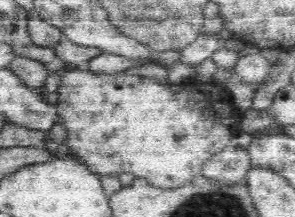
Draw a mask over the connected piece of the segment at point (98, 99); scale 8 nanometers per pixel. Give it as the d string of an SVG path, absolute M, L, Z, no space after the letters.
M69 67L62 73L57 115L67 128L67 147L70 156L87 166L89 171L101 176L131 173L146 179L151 185L163 189L177 188L200 174L204 163L212 155L223 151L233 135L240 132L242 114L227 103L227 95L212 79L196 78L186 83L182 90L172 92L171 84L163 85L155 78L117 73L91 73Z

